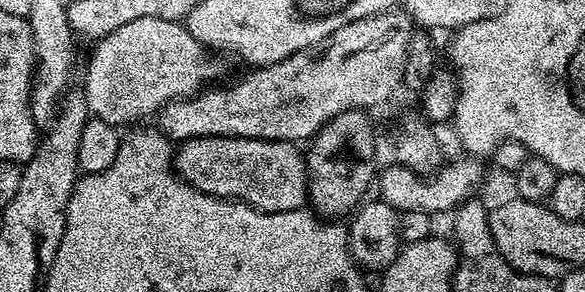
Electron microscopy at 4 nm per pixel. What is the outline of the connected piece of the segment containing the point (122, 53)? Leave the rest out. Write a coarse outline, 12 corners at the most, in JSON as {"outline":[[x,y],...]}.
{"outline":[[168,19],[93,48],[86,108],[115,127],[217,82],[221,60]]}

